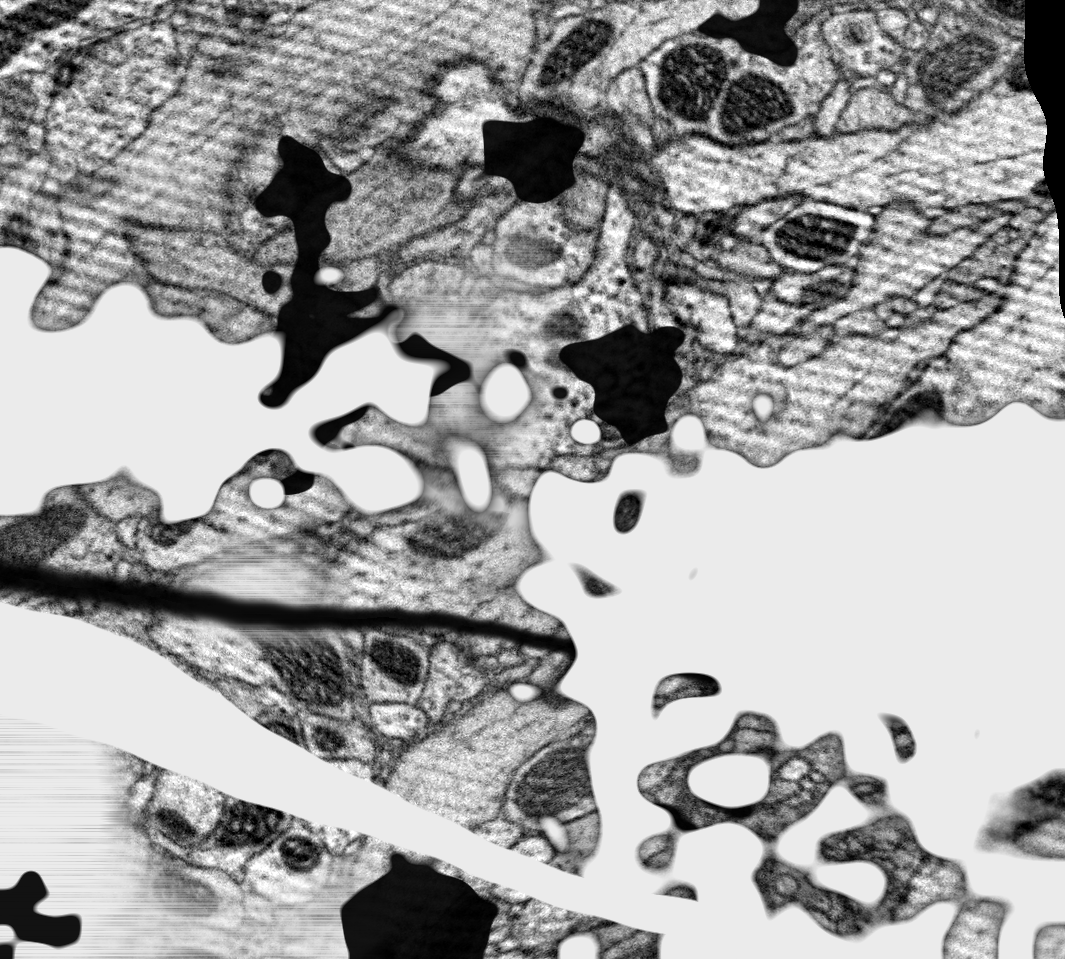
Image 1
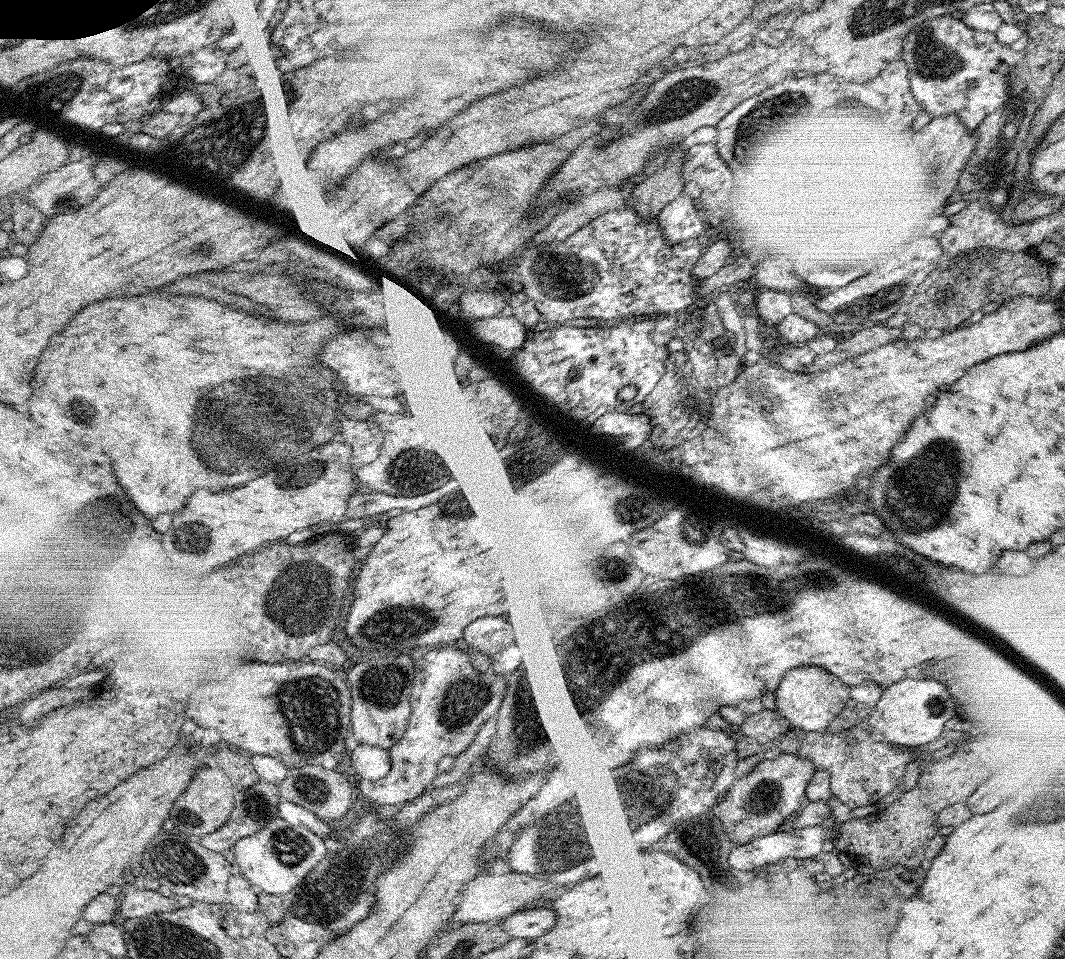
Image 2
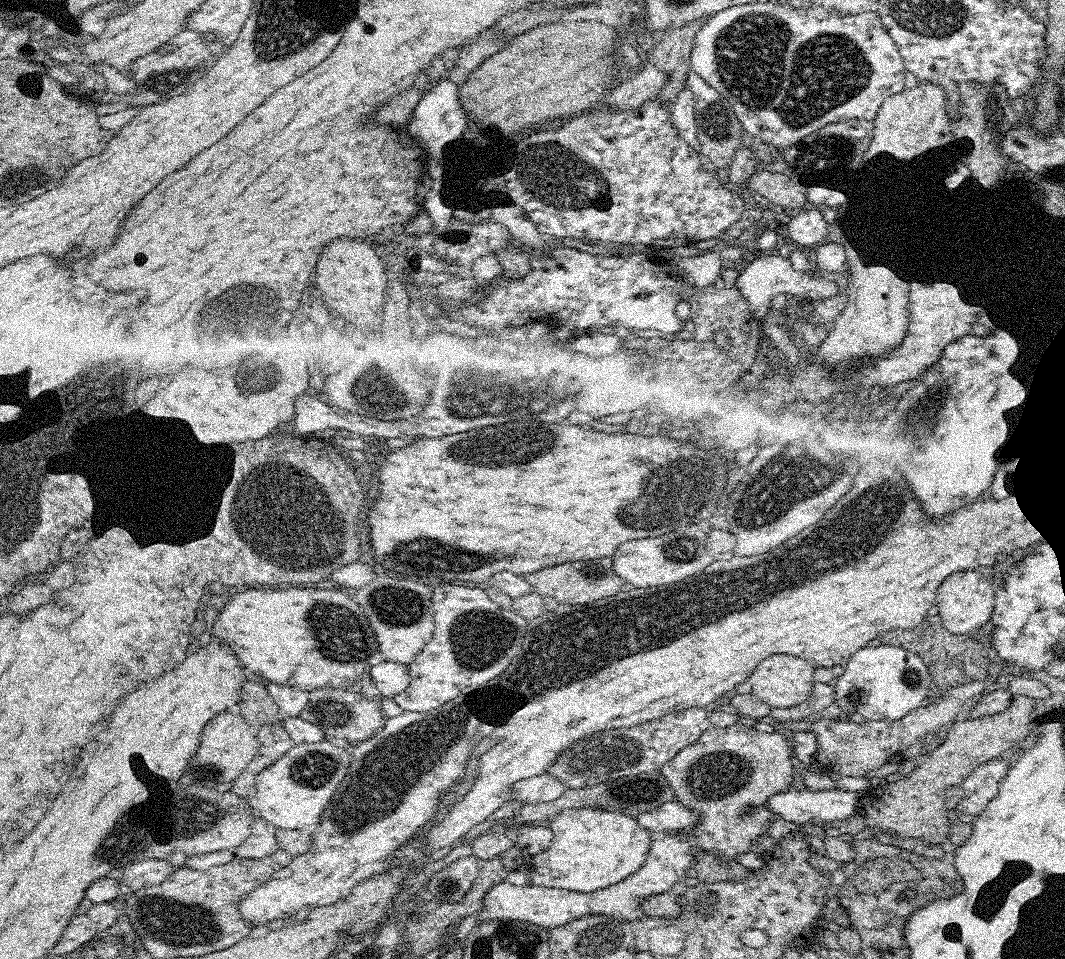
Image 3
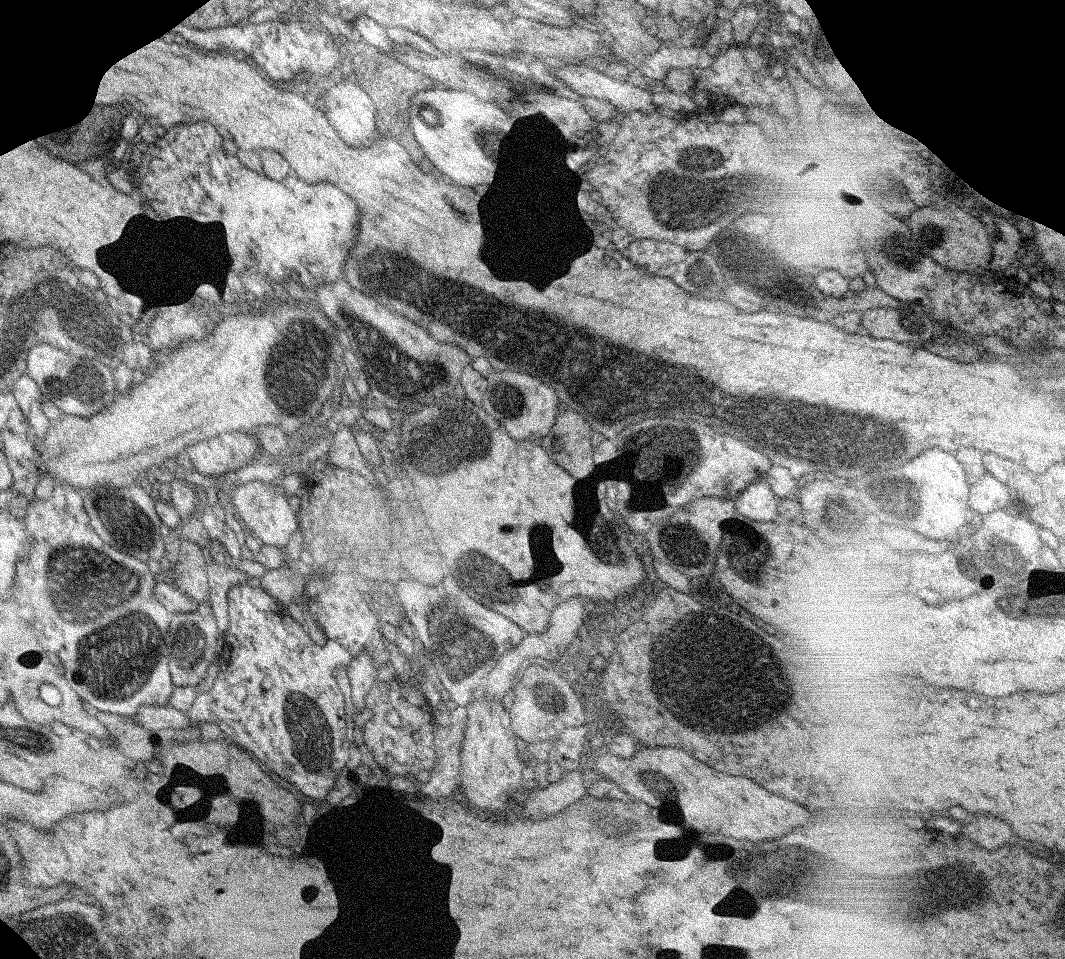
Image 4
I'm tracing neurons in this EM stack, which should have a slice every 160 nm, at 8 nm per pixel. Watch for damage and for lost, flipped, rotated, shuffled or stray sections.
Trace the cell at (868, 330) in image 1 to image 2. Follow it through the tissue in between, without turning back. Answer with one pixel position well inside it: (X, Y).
(869, 338)

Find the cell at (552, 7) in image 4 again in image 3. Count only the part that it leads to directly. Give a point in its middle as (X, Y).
(981, 788)

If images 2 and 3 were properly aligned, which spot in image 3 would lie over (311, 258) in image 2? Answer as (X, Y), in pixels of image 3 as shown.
(316, 169)

